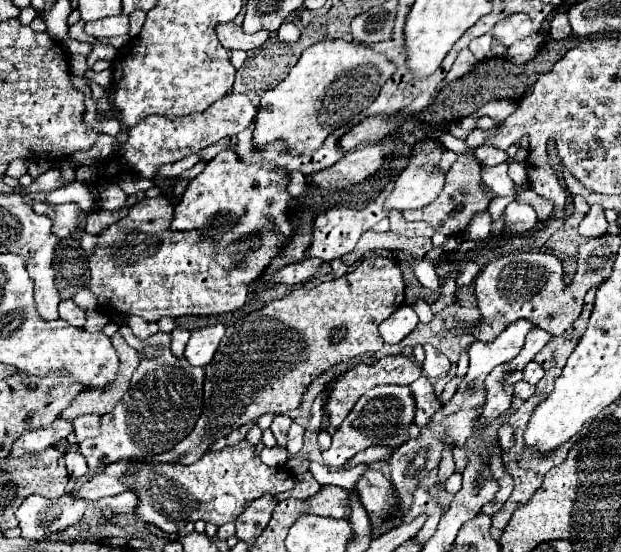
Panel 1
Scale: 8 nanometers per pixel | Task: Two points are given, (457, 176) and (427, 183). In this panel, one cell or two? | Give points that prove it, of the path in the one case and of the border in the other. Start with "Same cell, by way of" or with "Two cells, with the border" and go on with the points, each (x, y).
Two cells, with the border (402, 213), (404, 210), (423, 208), (436, 200), (444, 189), (446, 173)

